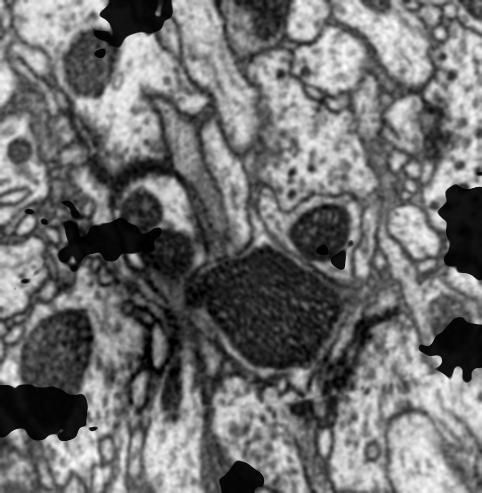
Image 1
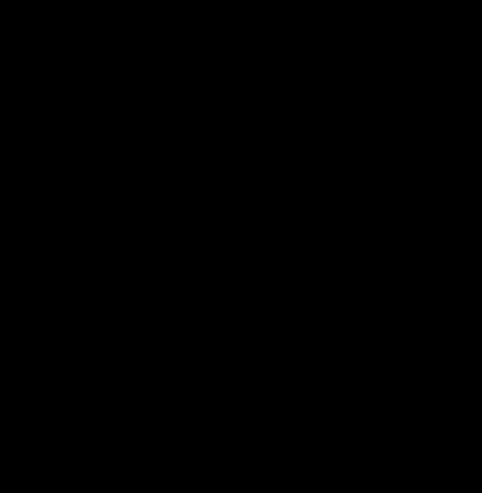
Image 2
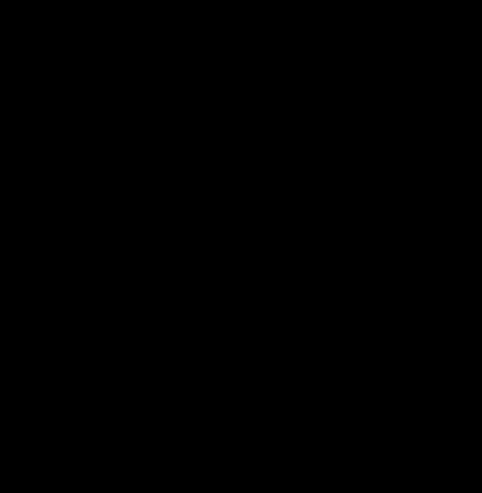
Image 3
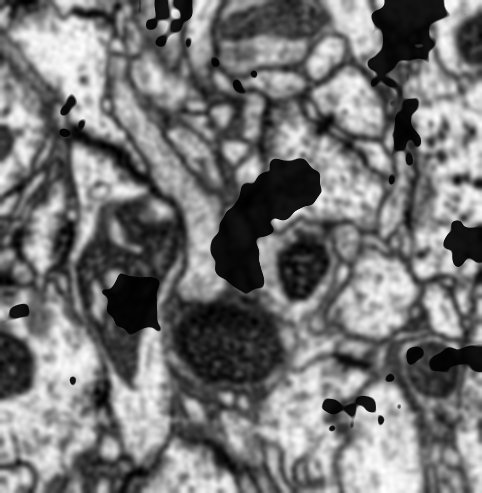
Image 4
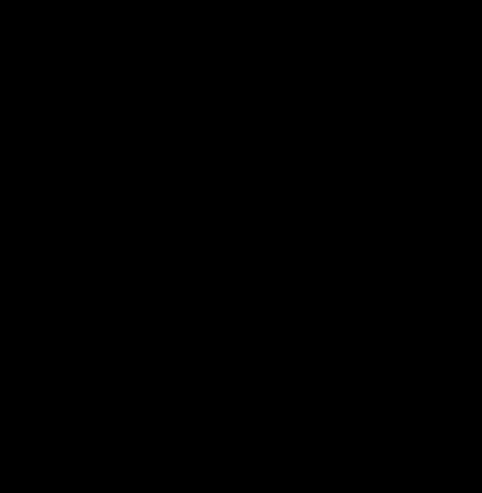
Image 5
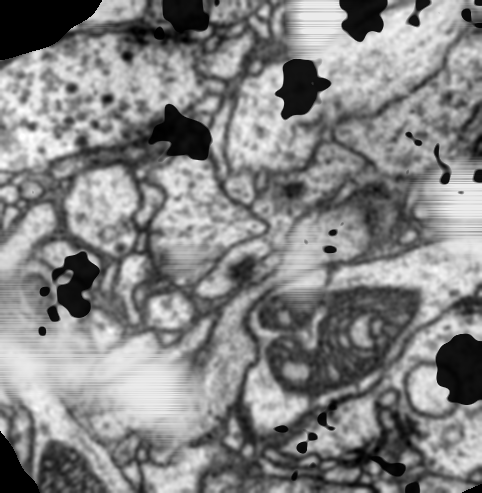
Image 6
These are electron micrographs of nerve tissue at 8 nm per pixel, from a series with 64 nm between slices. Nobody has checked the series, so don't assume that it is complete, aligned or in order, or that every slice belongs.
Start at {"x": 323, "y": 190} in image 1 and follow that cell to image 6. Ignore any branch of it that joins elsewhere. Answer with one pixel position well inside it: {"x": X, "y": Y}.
{"x": 196, "y": 226}

